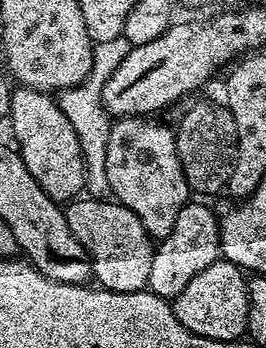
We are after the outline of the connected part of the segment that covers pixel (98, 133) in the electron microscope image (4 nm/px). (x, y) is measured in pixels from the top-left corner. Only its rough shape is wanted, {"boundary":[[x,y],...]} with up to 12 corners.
{"boundary":[[122,36],[96,42],[92,69],[59,95],[77,131],[88,196],[111,194],[105,151],[113,121],[104,85],[132,45]]}

